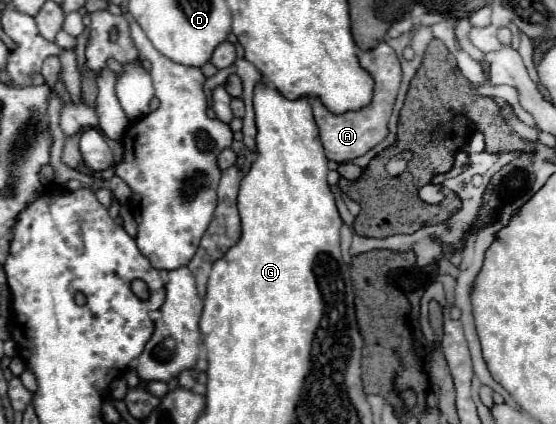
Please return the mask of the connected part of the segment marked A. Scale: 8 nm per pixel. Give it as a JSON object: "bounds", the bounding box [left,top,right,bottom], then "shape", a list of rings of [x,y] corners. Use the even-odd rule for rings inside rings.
{"bounds":[309,43,401,163],"shape":[[[379,43],[375,49],[363,51],[357,57],[359,57],[359,65],[375,81],[373,101],[367,107],[335,115],[317,97],[309,99],[317,127],[319,127],[319,133],[321,133],[325,155],[327,155],[327,159],[337,161],[337,163],[347,163],[347,161],[353,161],[353,159],[365,155],[367,151],[371,151],[375,145],[379,145],[389,135],[387,123],[389,123],[389,117],[393,113],[393,105],[395,105],[399,83],[401,83],[401,63],[399,63],[395,51],[387,43]]]}

